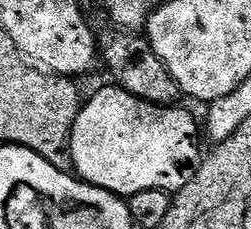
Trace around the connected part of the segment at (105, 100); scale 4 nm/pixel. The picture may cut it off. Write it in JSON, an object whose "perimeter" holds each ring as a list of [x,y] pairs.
{"perimeter":[[[110,86],[111,88],[103,88],[100,92],[95,92],[91,96],[91,101],[84,103],[79,109],[75,125],[71,131],[71,162],[74,171],[77,173],[78,179],[84,184],[92,184],[98,188],[104,188],[113,193],[114,196],[130,198],[141,194],[142,192],[166,192],[174,194],[180,192],[185,186],[189,186],[189,182],[193,182],[193,178],[197,174],[199,165],[203,162],[205,155],[204,149],[199,149],[199,132],[201,136],[201,124],[195,121],[195,116],[191,112],[186,112],[180,106],[164,106],[161,104],[151,104],[147,100],[139,100],[133,94],[129,94],[125,89],[118,86]]]}

